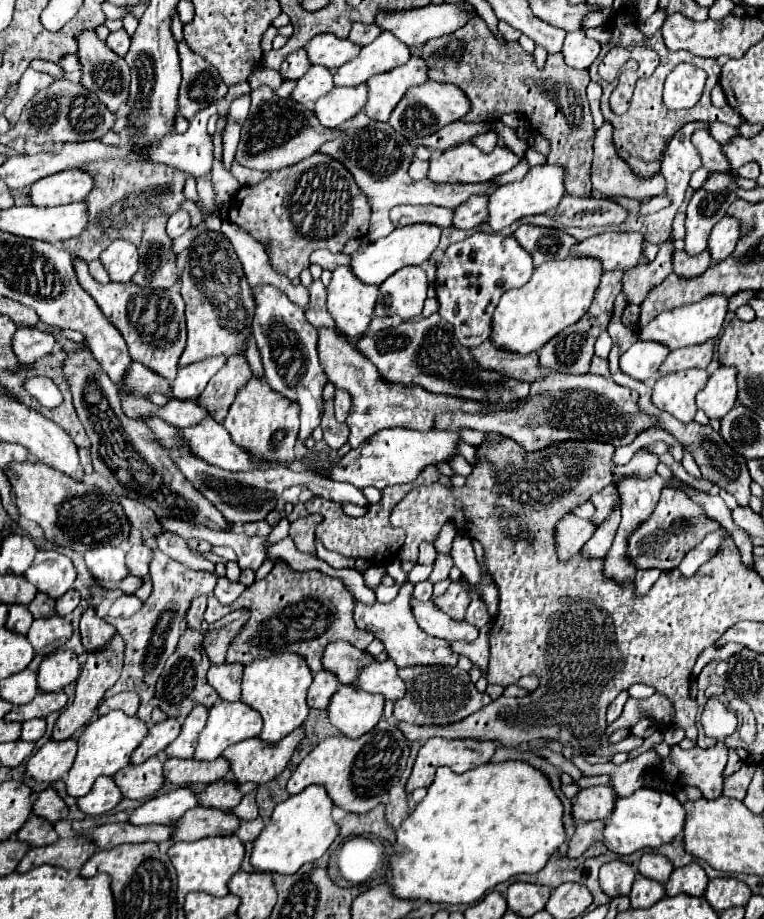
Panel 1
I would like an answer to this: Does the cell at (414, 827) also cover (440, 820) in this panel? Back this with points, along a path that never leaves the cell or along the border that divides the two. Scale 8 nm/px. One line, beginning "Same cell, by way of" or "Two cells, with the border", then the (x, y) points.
Same cell, by way of (427, 828)

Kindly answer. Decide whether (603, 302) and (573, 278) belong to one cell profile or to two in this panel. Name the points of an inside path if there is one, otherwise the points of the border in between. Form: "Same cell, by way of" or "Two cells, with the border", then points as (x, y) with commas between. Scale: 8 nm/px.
Two cells, with the border (538, 352), (552, 337), (555, 337), (564, 329), (579, 321), (588, 312), (603, 271)

